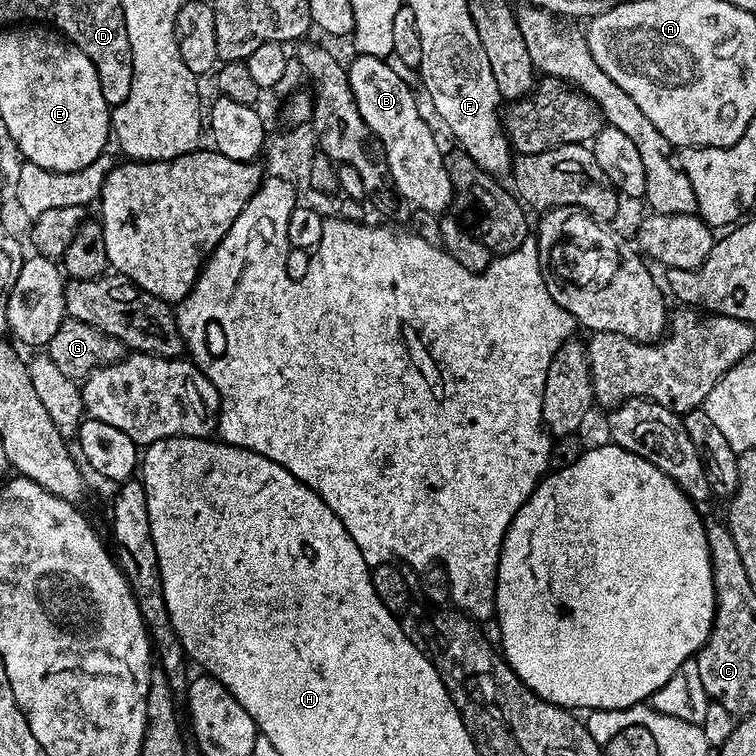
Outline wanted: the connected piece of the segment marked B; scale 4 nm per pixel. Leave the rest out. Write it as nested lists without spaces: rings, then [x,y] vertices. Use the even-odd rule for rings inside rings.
[[[357,54],[352,58],[352,65],[349,63],[346,68],[348,85],[366,126],[370,126],[386,150],[386,162],[400,199],[412,208],[447,213],[454,201],[454,193],[450,174],[446,174],[445,153],[440,152],[440,144],[431,126],[420,113],[420,104],[415,96],[417,93],[394,74],[385,59]]]

